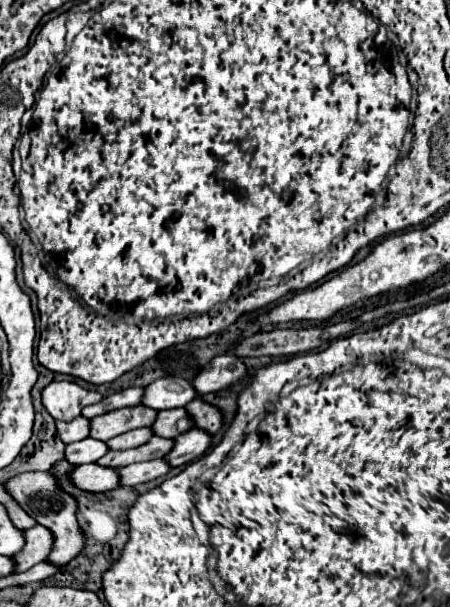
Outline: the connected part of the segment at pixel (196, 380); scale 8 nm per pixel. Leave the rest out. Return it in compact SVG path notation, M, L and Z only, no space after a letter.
M222 354L222 356L212 358L212 362L208 362L190 382L196 390L196 394L202 396L202 394L218 392L218 390L242 380L244 376L246 376L244 362L232 354Z

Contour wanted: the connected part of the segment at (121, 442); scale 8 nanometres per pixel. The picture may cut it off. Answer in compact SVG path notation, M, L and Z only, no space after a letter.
M136 428L132 432L120 434L116 438L110 438L106 442L106 446L110 446L110 450L128 450L128 448L136 448L142 446L142 442L148 442L152 438L152 430L150 428Z

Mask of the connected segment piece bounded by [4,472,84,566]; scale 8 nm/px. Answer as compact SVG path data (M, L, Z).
M24 472L24 474L18 474L18 476L10 478L4 484L4 488L20 504L20 508L24 508L26 514L30 514L38 524L52 530L52 536L56 538L56 542L52 546L52 554L48 554L48 558L46 558L48 564L62 566L62 564L70 562L74 556L78 556L82 552L84 534L82 534L82 530L76 522L76 502L74 502L72 496L68 496L66 492L62 492L56 486L56 478L50 476L50 472Z

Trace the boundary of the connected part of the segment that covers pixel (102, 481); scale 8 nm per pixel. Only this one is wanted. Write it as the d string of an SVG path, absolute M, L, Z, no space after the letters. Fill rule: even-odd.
M82 464L82 466L74 466L68 472L70 482L84 490L84 492L108 492L120 486L118 482L118 474L114 468L104 468L98 464Z

